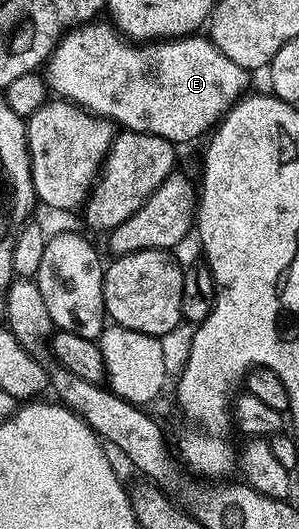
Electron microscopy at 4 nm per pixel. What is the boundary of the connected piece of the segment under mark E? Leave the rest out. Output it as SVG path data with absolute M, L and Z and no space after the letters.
M99 23L80 24L63 33L46 61L45 80L56 97L106 118L120 129L148 132L182 146L186 140L195 140L203 131L206 133L247 90L248 69L225 58L206 35L188 34L178 38L159 38L154 42L132 42L114 23Z

